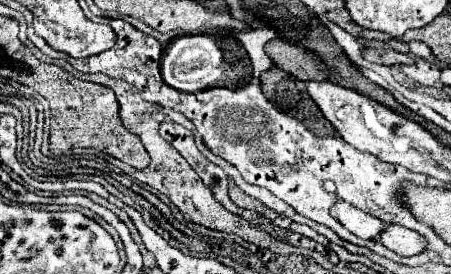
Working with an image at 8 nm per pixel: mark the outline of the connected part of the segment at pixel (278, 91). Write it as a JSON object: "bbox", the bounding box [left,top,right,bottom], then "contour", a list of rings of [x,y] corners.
{"bbox":[261,66,335,136],"contour":[[[277,66],[269,68],[261,74],[261,90],[287,116],[297,118],[303,122],[313,134],[317,136],[331,136],[335,128],[321,116],[321,110],[315,106],[311,96],[307,94],[305,82],[289,76],[287,72],[279,70]]]}

